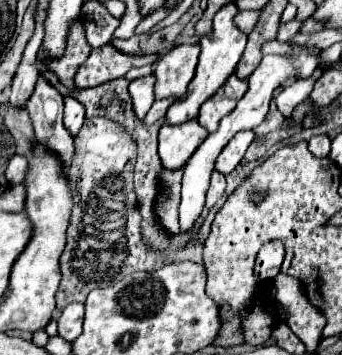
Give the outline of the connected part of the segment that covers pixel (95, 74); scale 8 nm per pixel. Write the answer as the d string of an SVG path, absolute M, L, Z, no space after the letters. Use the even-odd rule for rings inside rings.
M106 43L98 49L92 49L88 55L88 61L76 71L76 87L96 87L110 79L124 77L128 69L142 67L142 65L154 65L160 55L128 55L120 53L112 43Z

